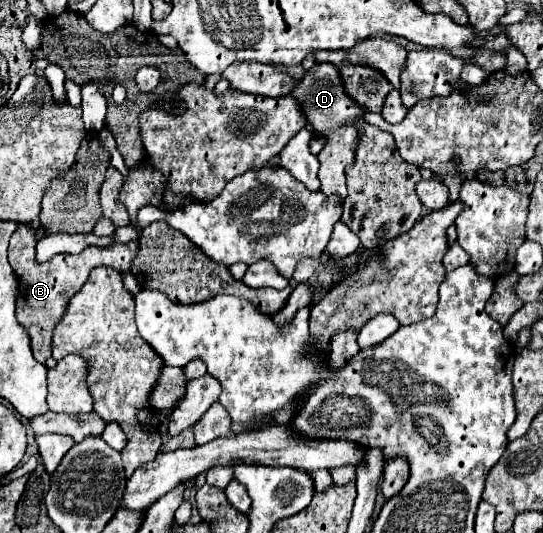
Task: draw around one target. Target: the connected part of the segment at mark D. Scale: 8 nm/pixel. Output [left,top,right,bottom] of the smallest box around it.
[291,62,367,198]

